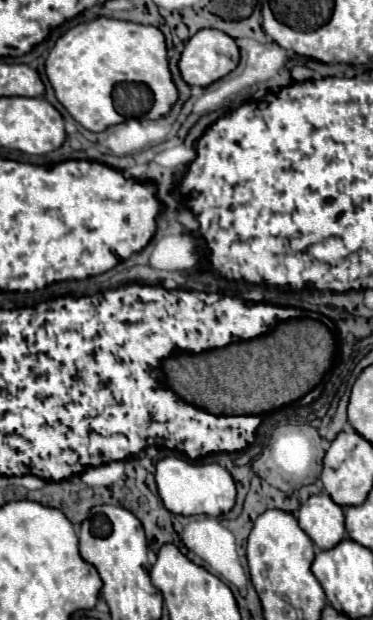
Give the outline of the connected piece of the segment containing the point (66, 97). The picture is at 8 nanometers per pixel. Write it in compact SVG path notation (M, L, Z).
M96 18L86 24L76 24L64 36L60 36L56 46L50 50L50 56L46 60L46 74L62 106L72 114L76 122L80 122L90 132L104 132L108 126L124 122L124 118L114 110L112 104L112 88L118 82L144 82L152 88L154 108L150 110L150 120L168 116L168 112L178 100L178 90L168 68L166 40L156 26L144 26L144 24L134 24L134 22L114 20L114 18Z

